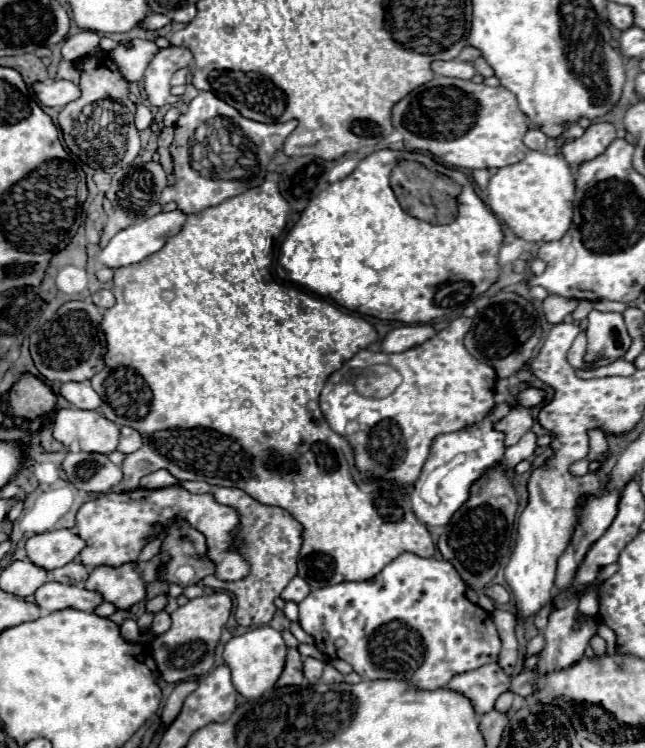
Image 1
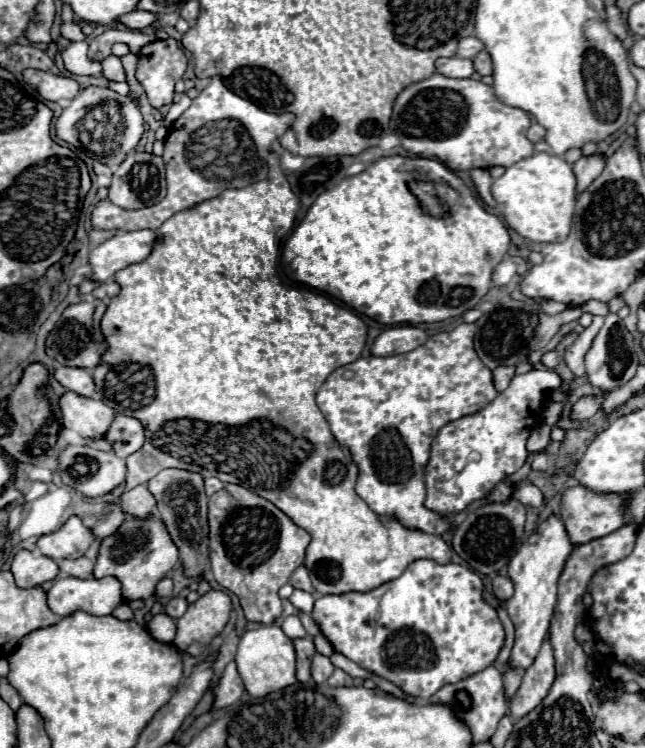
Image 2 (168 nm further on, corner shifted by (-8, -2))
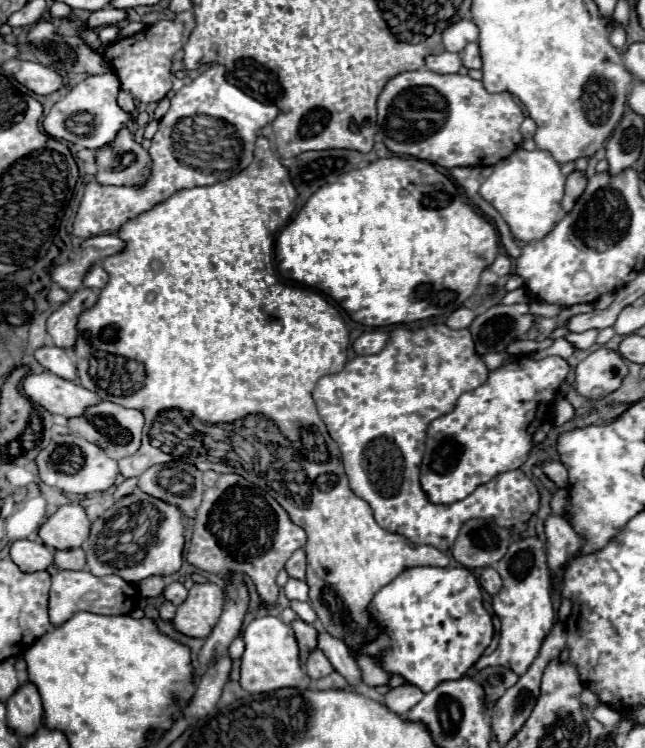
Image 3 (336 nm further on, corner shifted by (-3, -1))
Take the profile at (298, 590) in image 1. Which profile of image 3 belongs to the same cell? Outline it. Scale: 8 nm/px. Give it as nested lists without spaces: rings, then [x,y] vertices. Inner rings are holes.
[[[298,549],[286,563],[286,573],[288,577],[294,577],[294,579],[304,579],[304,571],[306,571],[306,553],[304,549]]]

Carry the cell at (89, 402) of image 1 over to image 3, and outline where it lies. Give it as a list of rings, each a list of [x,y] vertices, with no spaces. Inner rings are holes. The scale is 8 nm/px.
[[[42,347],[34,353],[36,361],[48,369],[50,373],[66,379],[66,381],[74,381],[76,375],[78,375],[78,369],[76,369],[76,359],[70,351],[66,349],[60,349],[60,347]]]

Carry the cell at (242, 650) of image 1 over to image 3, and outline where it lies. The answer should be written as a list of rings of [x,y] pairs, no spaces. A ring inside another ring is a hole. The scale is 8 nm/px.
[[[274,615],[254,619],[244,631],[242,639],[246,643],[242,663],[240,663],[240,685],[248,693],[268,693],[282,687],[306,687],[308,675],[302,671],[298,661],[298,645],[292,627],[282,623]]]

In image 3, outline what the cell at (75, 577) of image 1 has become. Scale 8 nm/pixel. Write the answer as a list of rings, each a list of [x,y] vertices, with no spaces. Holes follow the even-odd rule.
[[[68,549],[68,551],[56,551],[54,553],[54,565],[58,569],[72,569],[80,571],[86,567],[86,555],[82,549]]]

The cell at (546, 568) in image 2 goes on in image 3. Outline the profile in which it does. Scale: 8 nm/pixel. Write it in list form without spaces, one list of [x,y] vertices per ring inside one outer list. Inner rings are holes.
[[[528,537],[512,541],[508,553],[498,561],[498,573],[504,581],[500,593],[492,597],[494,613],[502,621],[500,645],[488,655],[480,657],[476,669],[500,665],[512,669],[516,675],[524,675],[538,655],[538,649],[554,625],[554,605],[550,597],[550,571],[546,563],[546,541],[540,537]]]

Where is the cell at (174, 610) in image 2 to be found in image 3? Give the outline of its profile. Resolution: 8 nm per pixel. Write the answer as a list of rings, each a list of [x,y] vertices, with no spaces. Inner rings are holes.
[[[170,583],[166,589],[164,589],[164,597],[170,601],[170,603],[174,603],[176,607],[178,605],[182,605],[182,601],[186,599],[186,595],[188,595],[188,591],[184,589],[184,585],[182,583]]]

